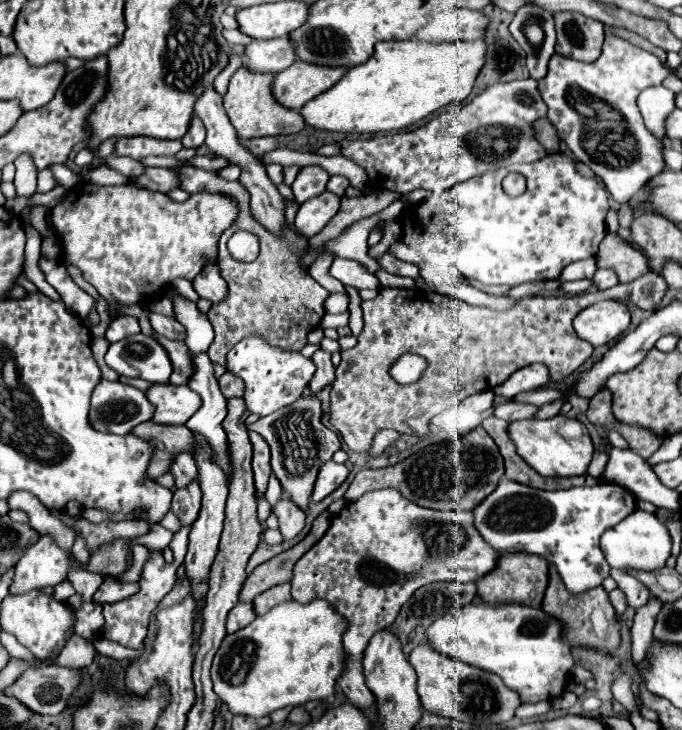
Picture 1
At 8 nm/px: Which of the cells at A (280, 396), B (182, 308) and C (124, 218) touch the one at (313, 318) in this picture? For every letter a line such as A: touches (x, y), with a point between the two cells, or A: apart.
A: touches (265, 340)
B: touches (213, 331)
C: touches (228, 226)

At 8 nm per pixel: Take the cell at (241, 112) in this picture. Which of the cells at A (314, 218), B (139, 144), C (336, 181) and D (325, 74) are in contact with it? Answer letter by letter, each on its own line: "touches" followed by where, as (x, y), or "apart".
A: apart
B: apart
C: apart
D: touches (275, 98)

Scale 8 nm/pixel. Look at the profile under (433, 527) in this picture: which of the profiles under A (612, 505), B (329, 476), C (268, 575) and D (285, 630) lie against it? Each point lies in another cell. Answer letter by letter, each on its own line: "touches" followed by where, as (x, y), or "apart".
A: touches (480, 534)
B: apart
C: touches (309, 548)
D: touches (332, 609)

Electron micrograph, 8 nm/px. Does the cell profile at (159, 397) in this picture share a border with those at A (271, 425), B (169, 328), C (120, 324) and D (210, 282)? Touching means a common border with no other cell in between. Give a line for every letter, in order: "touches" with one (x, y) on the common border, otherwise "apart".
A: apart
B: apart
C: apart
D: apart

